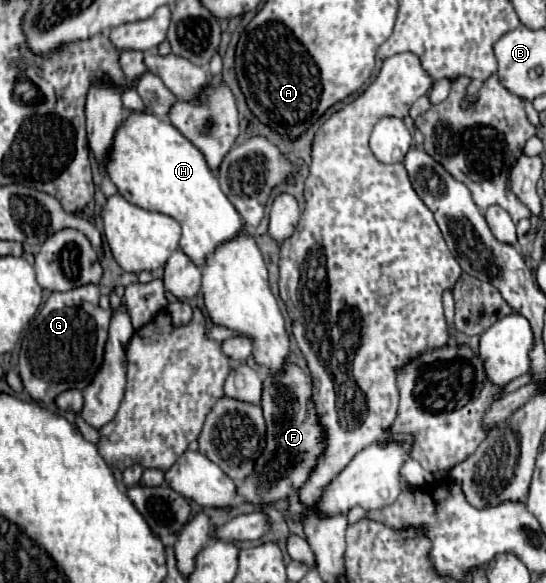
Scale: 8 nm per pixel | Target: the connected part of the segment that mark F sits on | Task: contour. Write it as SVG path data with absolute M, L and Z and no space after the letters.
M290 362L282 374L268 374L264 378L260 406L266 418L266 450L256 460L254 472L238 486L238 494L252 504L264 506L284 500L290 492L302 486L302 480L306 480L310 472L310 464L314 464L314 460L318 460L318 452L322 452L322 444L318 444L322 428L318 428L318 418L314 412L310 376Z

